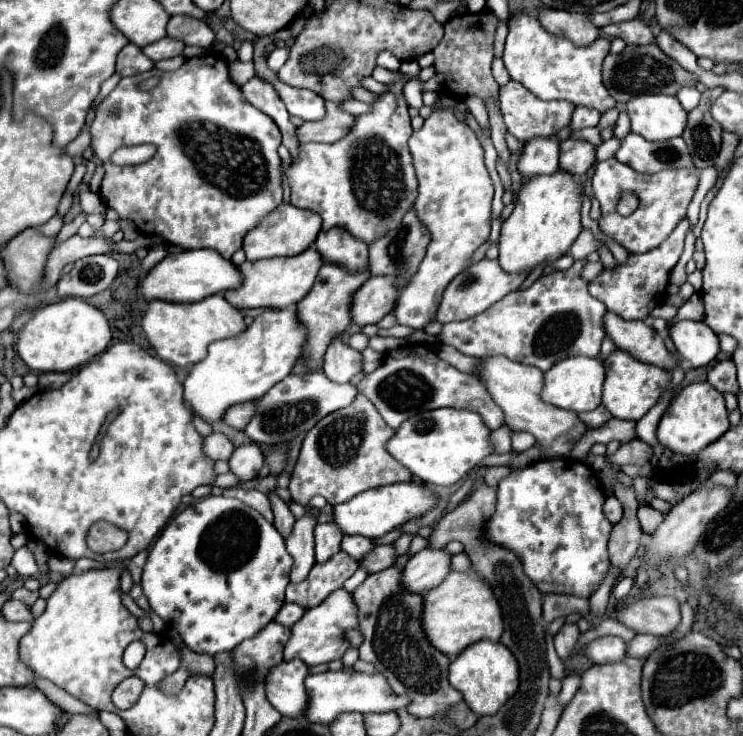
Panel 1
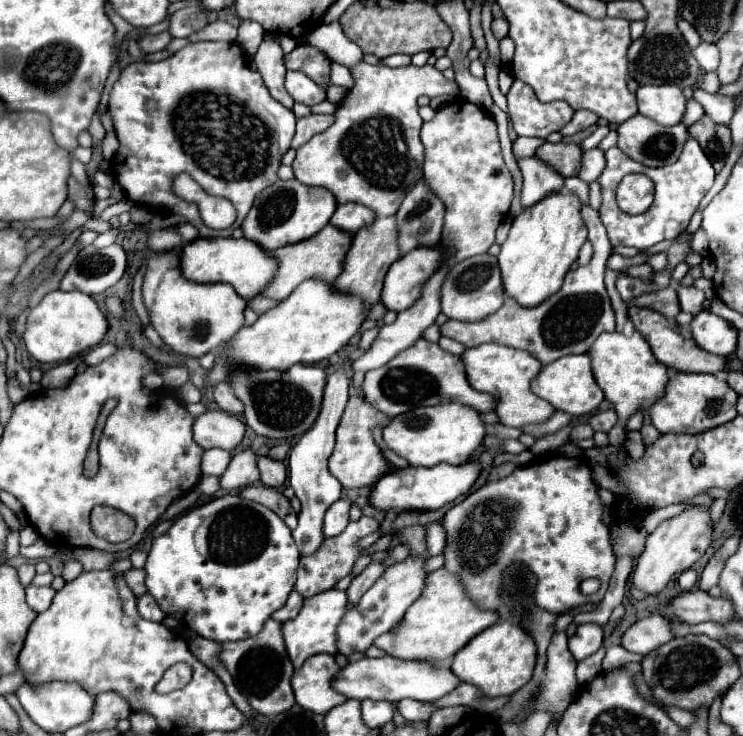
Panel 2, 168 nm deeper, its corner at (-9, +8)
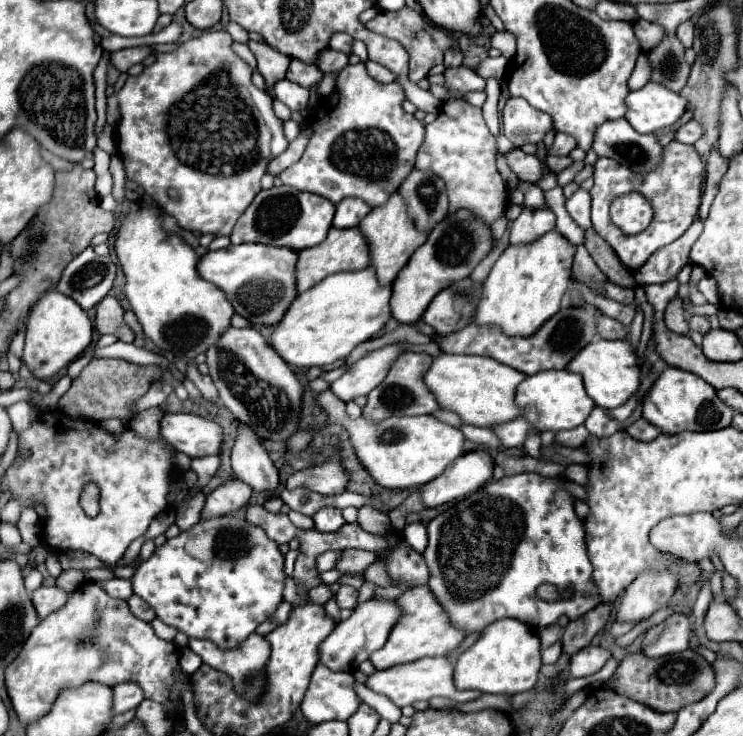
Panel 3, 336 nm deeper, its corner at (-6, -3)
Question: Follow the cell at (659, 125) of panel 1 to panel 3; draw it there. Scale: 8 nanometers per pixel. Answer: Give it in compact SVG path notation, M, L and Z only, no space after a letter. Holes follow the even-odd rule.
M654 81L646 83L638 91L630 91L626 105L628 113L624 119L638 133L654 133L656 129L670 127L686 111L686 101L678 93Z

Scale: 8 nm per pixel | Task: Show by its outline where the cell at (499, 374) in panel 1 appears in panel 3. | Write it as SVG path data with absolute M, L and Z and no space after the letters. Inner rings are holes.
M440 353L434 357L430 369L424 375L426 387L430 387L440 409L452 411L460 417L462 423L476 427L492 427L506 421L512 421L520 415L520 409L514 403L514 391L524 379L520 371L514 371L500 361L482 355L462 355L462 353Z

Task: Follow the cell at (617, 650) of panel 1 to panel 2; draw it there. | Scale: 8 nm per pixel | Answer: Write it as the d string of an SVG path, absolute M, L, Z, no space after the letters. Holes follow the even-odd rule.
M651 614L647 618L637 620L633 626L629 626L621 636L621 646L629 652L637 654L651 654L661 644L669 642L673 638L669 630L669 620L661 614Z

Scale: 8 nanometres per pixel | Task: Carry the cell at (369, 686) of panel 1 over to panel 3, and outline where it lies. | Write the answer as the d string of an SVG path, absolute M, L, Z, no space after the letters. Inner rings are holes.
M426 657L426 659L418 659L414 663L394 665L394 667L384 669L384 671L374 671L372 675L368 675L366 685L370 689L374 689L376 693L382 693L382 695L390 697L398 707L412 705L416 701L428 701L432 697L448 697L452 701L466 703L466 701L474 701L482 695L478 691L456 689L452 675L454 675L454 665L446 657Z

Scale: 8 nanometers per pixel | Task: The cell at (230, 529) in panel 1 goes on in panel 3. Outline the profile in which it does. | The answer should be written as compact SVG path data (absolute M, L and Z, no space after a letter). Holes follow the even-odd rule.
M226 515L200 521L190 531L168 539L148 561L136 567L130 581L134 593L150 603L164 623L184 631L188 637L210 639L226 649L242 643L262 621L272 617L282 601L284 577L284 555L278 543L270 541L260 527L250 525L246 519ZM206 531L222 531L222 537L228 541L226 549L222 549L222 557L214 555L208 563L192 557L184 549L190 537Z

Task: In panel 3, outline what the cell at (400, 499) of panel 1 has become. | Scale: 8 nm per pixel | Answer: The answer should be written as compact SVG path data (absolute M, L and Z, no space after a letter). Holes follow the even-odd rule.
M470 451L460 455L434 481L420 487L426 507L436 507L450 501L462 501L478 491L494 473L494 459L488 451Z

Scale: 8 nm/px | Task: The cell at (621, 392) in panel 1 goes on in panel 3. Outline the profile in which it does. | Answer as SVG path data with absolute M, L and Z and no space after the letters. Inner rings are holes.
M596 341L588 343L578 355L566 365L568 371L578 371L584 377L588 397L604 409L620 407L628 401L630 395L636 393L640 385L640 369L636 365L636 355L628 341Z

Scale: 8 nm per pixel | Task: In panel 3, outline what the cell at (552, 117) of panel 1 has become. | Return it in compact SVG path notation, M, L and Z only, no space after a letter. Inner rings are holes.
M510 97L506 101L502 109L502 133L514 143L514 147L522 147L526 143L540 143L550 129L550 115L530 107L530 103L518 97Z

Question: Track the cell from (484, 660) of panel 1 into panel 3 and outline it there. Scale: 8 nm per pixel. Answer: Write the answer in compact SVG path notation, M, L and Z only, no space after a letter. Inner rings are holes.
M500 619L484 627L480 639L458 657L454 681L460 689L514 695L536 685L540 665L540 639L536 629L516 619Z

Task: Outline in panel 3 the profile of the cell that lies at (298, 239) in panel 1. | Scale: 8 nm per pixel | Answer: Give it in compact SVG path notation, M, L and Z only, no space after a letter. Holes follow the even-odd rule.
M272 187L268 191L260 191L252 205L242 213L234 231L230 235L232 243L264 243L264 245L280 245L294 251L302 251L306 247L314 247L326 239L328 229L332 227L334 203L320 195L298 191L296 187Z

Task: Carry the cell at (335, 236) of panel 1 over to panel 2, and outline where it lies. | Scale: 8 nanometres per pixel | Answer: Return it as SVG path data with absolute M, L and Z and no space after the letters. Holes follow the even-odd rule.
M343 204L335 210L329 224L353 236L361 228L367 228L369 224L373 224L373 220L375 216L369 208L363 208L361 204Z

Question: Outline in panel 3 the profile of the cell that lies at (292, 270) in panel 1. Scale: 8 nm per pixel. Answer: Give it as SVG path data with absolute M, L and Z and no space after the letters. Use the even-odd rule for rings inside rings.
M332 227L328 231L328 237L310 249L302 249L298 253L298 267L296 267L296 279L298 279L298 293L308 291L316 283L320 283L324 277L340 271L358 271L366 269L370 265L370 253L368 253L368 243L362 239L360 227L350 227L350 229L336 229Z

